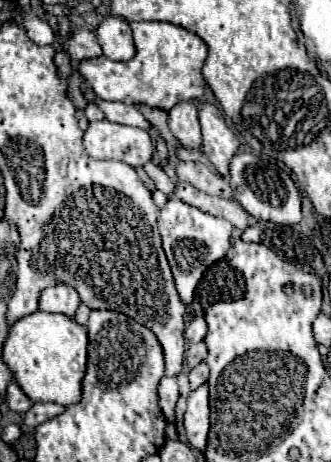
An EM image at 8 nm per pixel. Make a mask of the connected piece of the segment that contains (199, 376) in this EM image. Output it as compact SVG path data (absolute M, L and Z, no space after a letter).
M206 362L198 364L196 368L192 368L190 374L188 374L188 376L190 376L190 388L196 390L198 386L202 386L202 384L208 380L208 372L210 372L210 370L208 370L208 364L206 364Z

